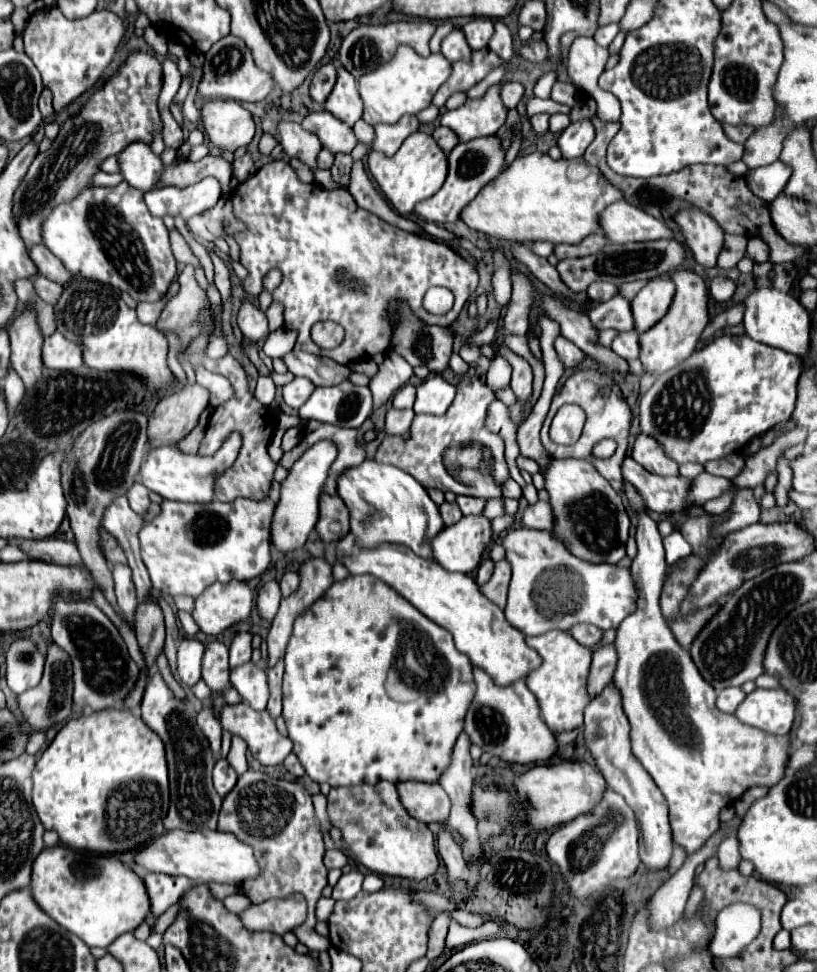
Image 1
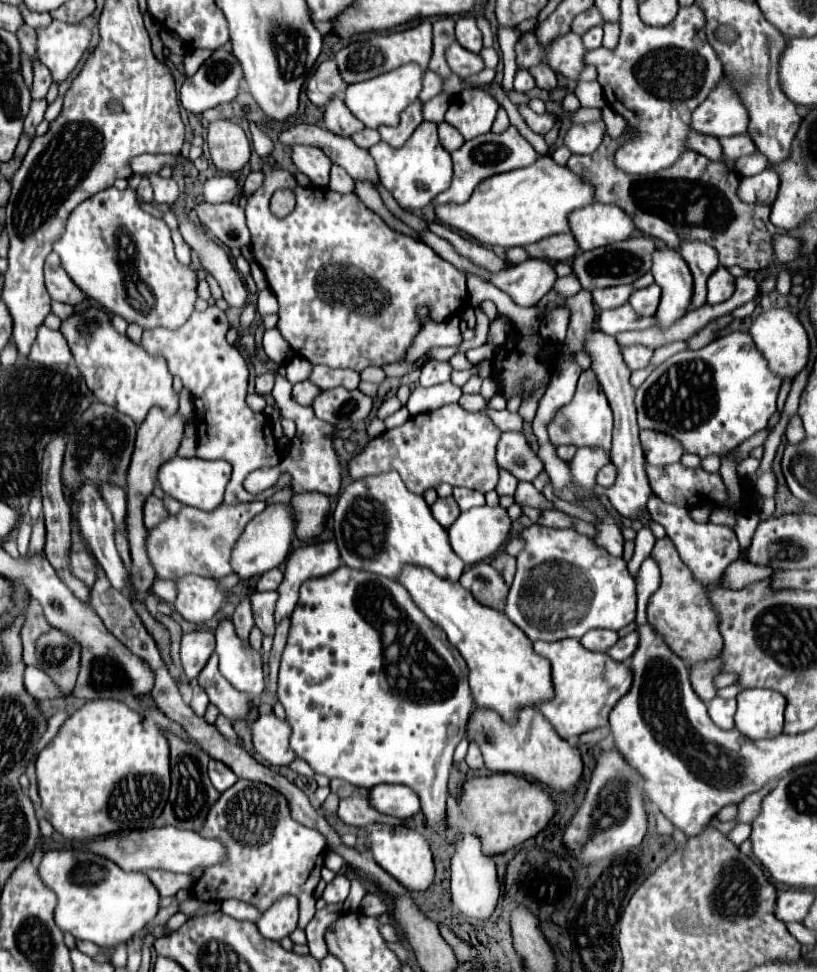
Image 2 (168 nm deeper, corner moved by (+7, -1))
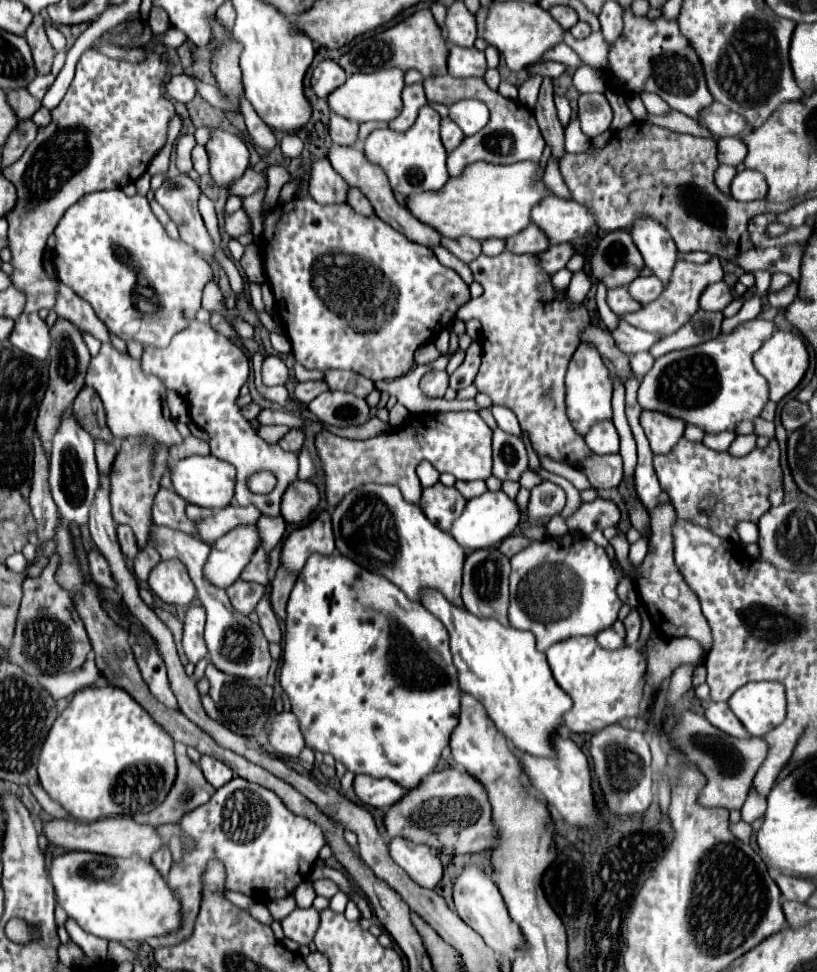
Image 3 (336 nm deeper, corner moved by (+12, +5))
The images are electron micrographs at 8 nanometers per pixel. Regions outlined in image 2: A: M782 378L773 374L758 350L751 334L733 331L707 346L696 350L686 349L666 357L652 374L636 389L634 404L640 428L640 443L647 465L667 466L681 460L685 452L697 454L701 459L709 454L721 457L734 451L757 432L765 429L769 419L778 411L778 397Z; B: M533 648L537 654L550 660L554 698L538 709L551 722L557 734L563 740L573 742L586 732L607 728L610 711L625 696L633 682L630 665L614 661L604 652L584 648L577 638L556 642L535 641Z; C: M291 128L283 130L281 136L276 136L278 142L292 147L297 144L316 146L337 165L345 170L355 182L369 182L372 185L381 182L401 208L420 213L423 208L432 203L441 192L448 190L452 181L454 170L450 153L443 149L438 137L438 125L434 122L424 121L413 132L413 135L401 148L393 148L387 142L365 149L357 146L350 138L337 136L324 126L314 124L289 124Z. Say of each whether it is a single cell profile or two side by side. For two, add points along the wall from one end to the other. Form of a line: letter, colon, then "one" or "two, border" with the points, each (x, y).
A: two, border (640, 429), (651, 428), (666, 433), (674, 437), (684, 451)
B: one
C: two, border (368, 149), (367, 152), (375, 162), (377, 176), (380, 181)

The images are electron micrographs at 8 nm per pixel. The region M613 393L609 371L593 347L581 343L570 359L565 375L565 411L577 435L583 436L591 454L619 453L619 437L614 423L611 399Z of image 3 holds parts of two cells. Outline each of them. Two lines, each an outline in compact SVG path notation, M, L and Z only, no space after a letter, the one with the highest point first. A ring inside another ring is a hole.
M581 343L574 351L565 375L565 411L577 435L587 436L593 424L612 421L612 393L609 371L600 354L593 347Z
M611 421L593 424L587 436L583 437L583 440L588 445L591 454L606 455L619 453L618 432Z

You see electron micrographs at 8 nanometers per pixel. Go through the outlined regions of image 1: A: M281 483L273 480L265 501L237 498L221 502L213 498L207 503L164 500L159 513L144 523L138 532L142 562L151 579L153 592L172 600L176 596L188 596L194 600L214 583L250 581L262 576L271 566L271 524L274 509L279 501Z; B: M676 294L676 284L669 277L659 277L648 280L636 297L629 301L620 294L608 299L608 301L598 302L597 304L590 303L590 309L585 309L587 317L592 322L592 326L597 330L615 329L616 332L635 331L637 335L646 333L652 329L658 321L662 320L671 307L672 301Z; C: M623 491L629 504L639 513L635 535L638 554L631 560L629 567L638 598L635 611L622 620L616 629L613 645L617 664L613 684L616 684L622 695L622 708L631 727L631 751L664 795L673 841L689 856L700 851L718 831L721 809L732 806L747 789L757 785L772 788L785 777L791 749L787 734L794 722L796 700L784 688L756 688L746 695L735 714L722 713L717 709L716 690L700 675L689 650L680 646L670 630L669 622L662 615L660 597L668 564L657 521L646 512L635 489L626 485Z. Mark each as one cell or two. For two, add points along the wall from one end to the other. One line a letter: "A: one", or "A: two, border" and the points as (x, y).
A: one
B: two, border (629, 301), (631, 315), (633, 329)
C: two, border (735, 713), (743, 722), (755, 726), (764, 732), (786, 736)

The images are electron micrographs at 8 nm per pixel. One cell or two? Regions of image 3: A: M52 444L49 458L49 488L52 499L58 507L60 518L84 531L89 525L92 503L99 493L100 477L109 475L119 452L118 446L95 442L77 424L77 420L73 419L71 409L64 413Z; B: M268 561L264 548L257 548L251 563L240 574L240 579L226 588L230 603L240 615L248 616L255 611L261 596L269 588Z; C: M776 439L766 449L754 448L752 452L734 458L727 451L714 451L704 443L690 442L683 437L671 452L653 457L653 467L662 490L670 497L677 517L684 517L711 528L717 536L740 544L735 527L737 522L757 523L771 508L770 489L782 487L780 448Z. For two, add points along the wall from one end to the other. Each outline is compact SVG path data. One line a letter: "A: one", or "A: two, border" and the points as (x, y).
A: two, border (96, 442), (94, 444), (94, 458), (96, 469), (101, 475)
B: two, border (240, 579), (260, 583), (267, 588)
C: one

